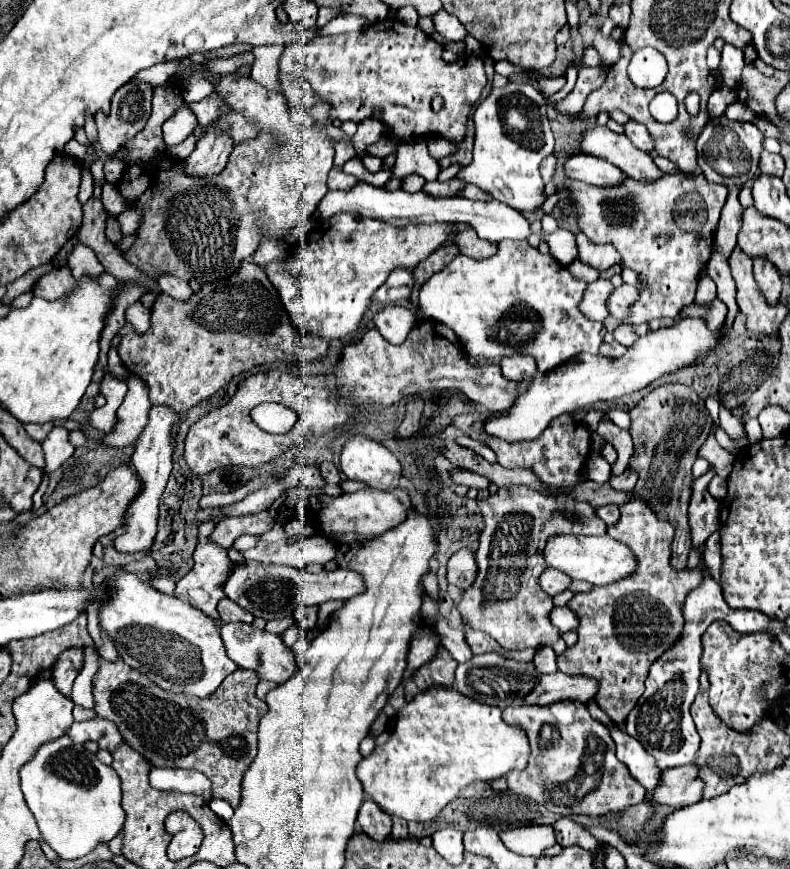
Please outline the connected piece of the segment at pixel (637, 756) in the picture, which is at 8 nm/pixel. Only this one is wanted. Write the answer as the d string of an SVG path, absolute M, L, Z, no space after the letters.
M617 724L609 726L609 734L617 746L617 758L629 768L631 776L647 790L657 788L659 784L659 776L661 770L655 768L655 760L653 756L643 748L643 744L639 744L639 740L635 740L633 736L629 736L623 728L619 728Z

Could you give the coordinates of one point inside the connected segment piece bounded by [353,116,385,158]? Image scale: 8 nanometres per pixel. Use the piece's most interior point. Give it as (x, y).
(371, 130)

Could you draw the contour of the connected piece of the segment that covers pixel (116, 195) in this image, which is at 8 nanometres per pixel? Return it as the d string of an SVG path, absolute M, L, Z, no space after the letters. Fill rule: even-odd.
M105 182L103 184L103 192L101 192L101 200L103 200L103 206L109 214L113 216L119 216L123 210L129 208L125 196L121 192L117 192L117 186L111 184L111 182Z

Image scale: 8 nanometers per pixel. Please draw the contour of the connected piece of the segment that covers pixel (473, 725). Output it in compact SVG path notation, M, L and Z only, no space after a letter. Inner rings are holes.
M435 686L417 694L397 712L389 740L383 746L375 746L373 752L359 762L357 776L365 794L369 794L389 816L399 816L407 822L429 822L469 784L477 780L495 780L515 768L521 770L527 766L527 756L529 744L525 732L505 724L499 708L471 700L457 690Z

